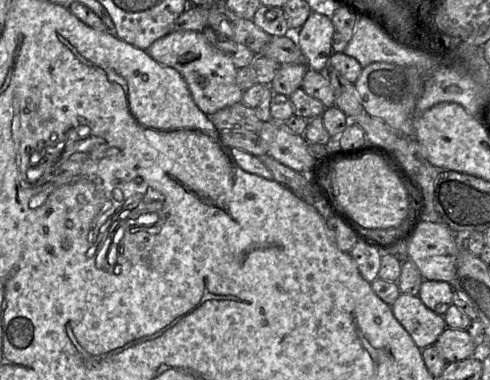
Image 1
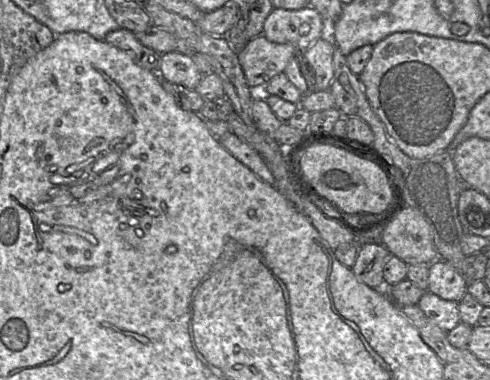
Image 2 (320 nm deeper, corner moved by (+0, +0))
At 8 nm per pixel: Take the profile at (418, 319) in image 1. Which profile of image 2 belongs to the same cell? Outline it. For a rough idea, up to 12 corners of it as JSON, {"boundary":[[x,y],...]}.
{"boundary":[[424,292],[417,306],[445,332],[460,322],[458,302]]}

